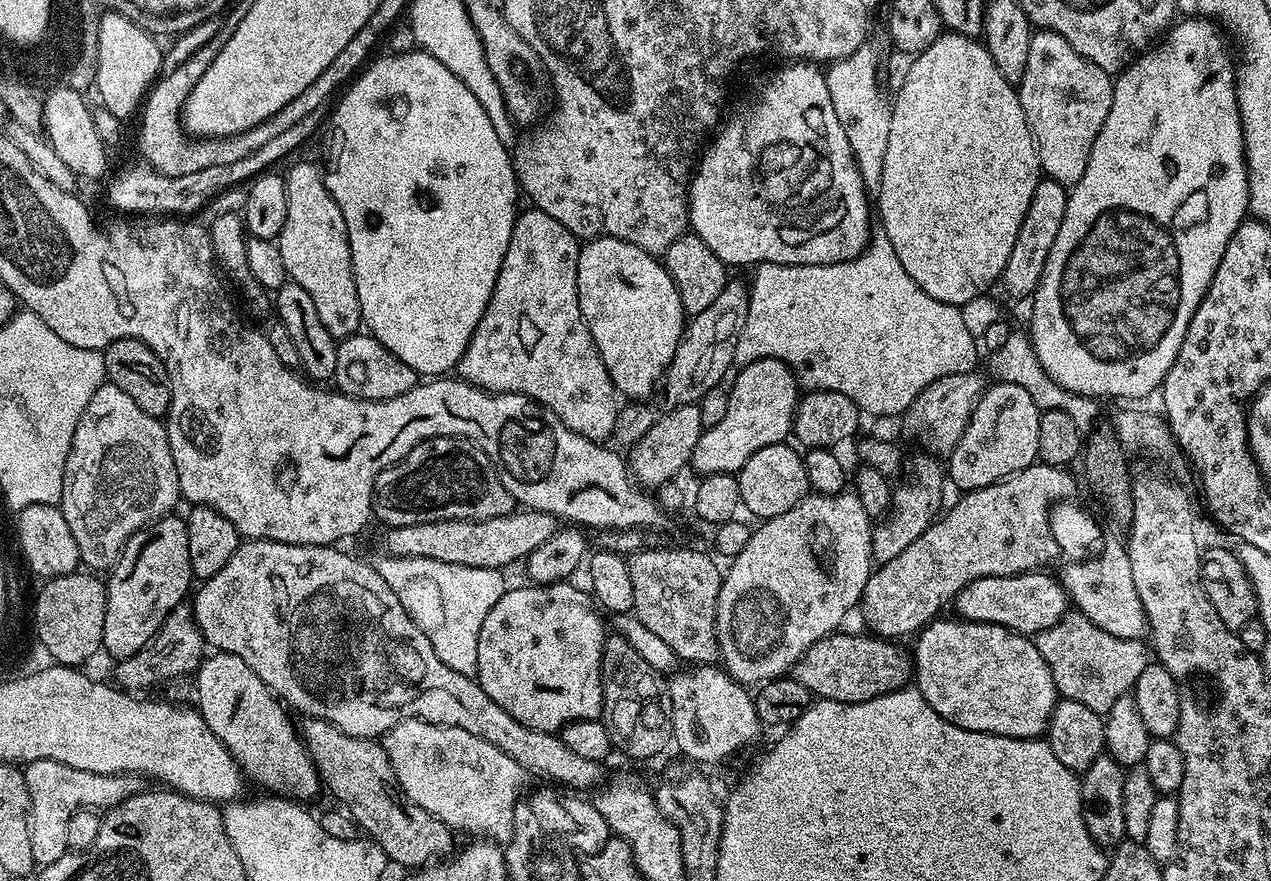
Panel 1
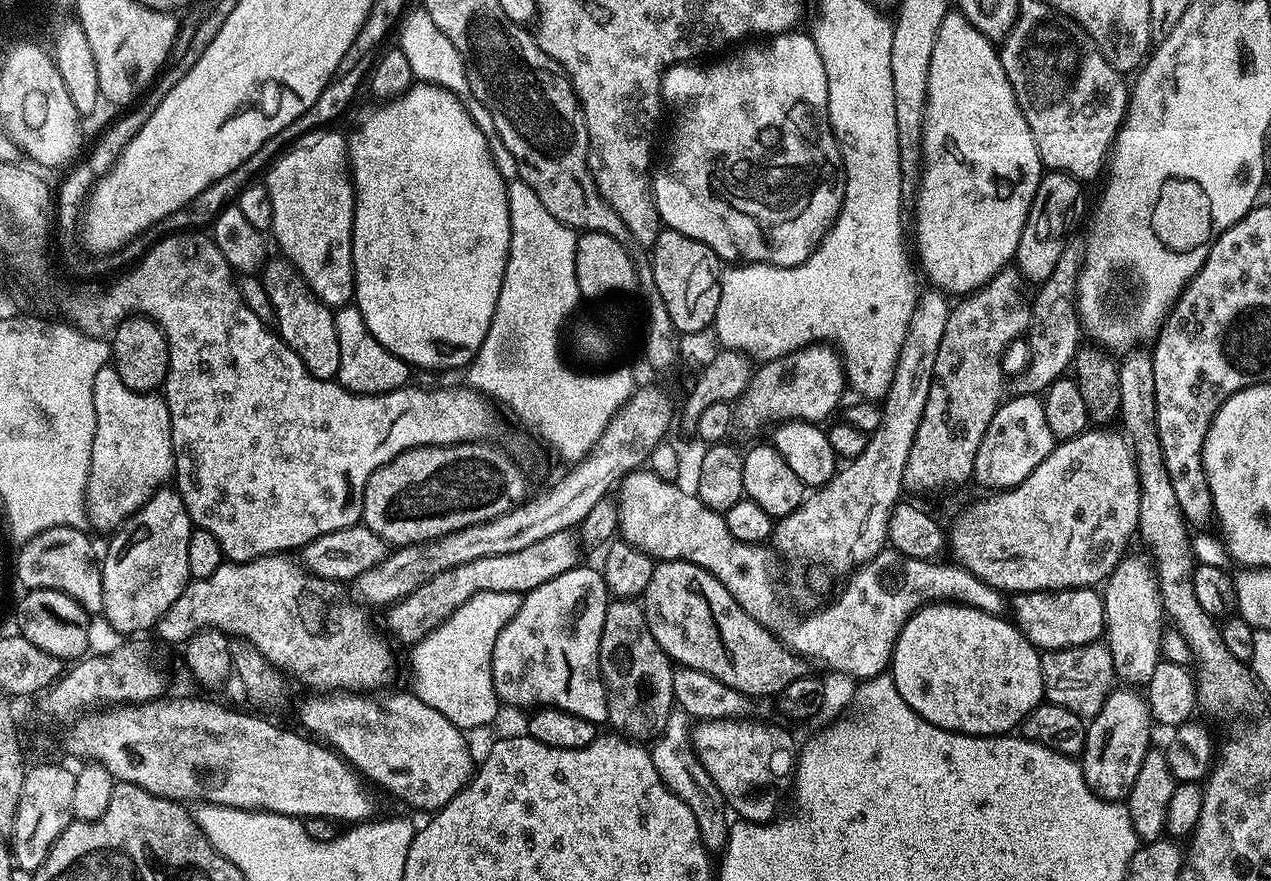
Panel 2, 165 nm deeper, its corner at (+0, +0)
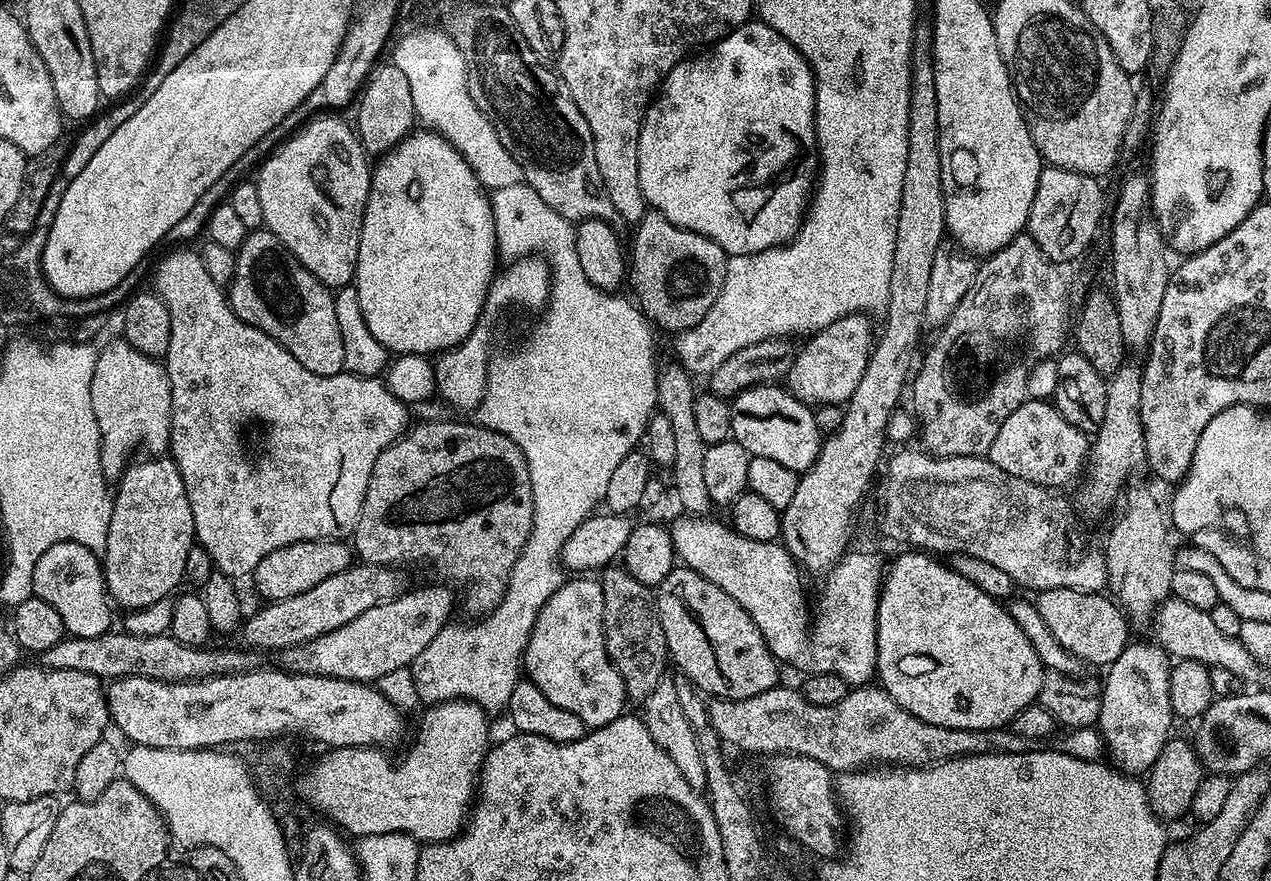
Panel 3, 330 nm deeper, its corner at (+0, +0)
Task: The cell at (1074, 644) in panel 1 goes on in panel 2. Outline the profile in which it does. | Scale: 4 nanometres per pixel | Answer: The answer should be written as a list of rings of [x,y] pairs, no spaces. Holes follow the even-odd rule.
[[[1107,643],[1083,644],[1077,648],[1053,648],[1040,652],[1047,703],[1066,706],[1074,714],[1091,718],[1102,710],[1106,698],[1114,691],[1112,680],[1117,679],[1112,654]]]

